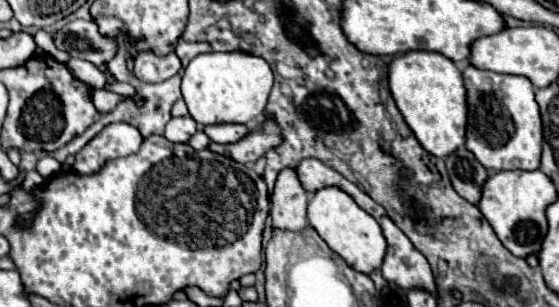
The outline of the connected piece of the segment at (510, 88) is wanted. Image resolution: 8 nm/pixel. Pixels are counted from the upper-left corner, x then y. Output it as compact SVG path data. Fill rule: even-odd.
M470 64L462 74L468 88L466 148L490 172L536 170L542 154L542 120L532 82L524 76L478 70Z

